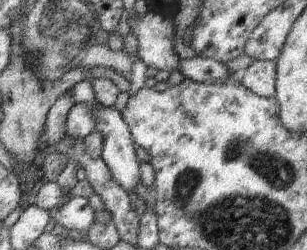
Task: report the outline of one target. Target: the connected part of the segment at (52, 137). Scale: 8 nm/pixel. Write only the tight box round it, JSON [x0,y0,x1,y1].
[42,94,74,151]

